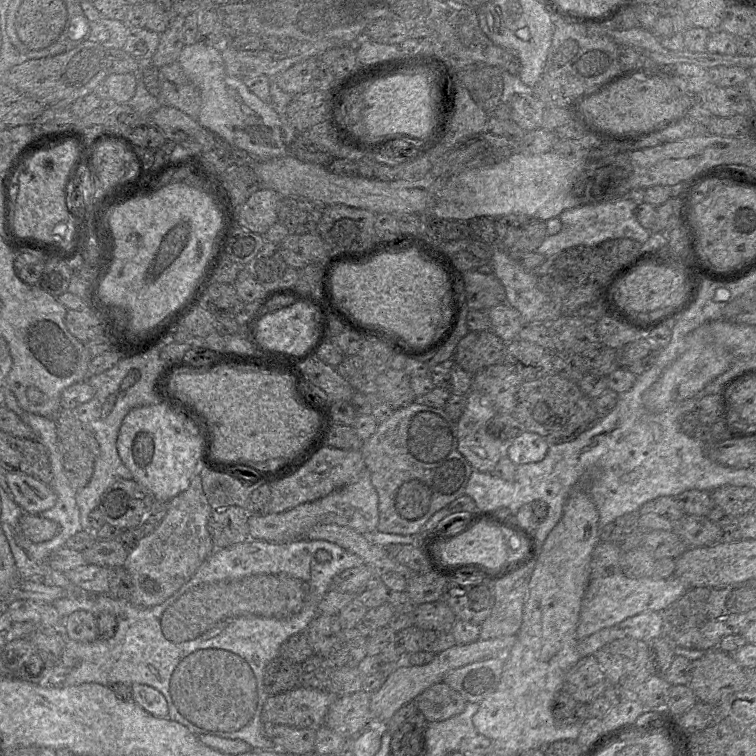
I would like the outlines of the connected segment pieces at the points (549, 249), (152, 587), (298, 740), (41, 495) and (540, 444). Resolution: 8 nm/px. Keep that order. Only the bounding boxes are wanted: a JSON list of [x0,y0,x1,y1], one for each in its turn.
[[537,196,651,256],[124,473,215,608],[263,724,316,755],[6,472,57,515],[507,431,549,465]]

